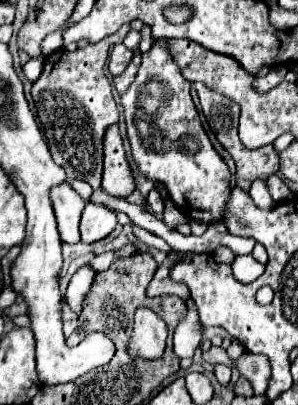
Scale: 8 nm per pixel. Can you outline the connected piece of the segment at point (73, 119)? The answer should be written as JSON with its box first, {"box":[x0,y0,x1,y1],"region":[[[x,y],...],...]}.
{"box":[31,25,129,189],"region":[[[123,25],[115,35],[73,53],[65,53],[63,49],[55,51],[45,59],[43,75],[33,83],[31,89],[37,117],[43,125],[53,161],[65,169],[69,179],[83,179],[93,189],[101,187],[105,131],[119,121],[117,105],[103,65],[107,61],[111,43],[121,43],[127,31],[129,25]]]}

